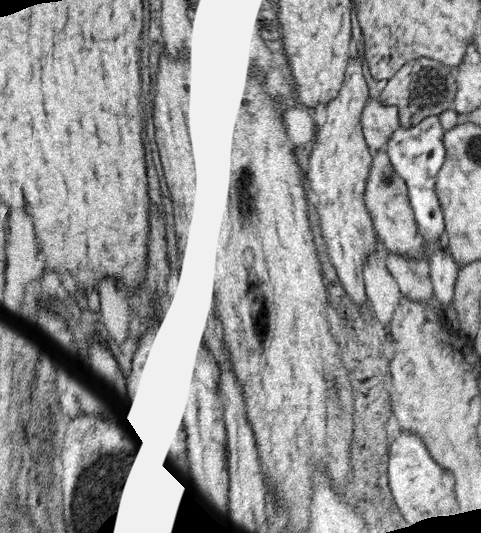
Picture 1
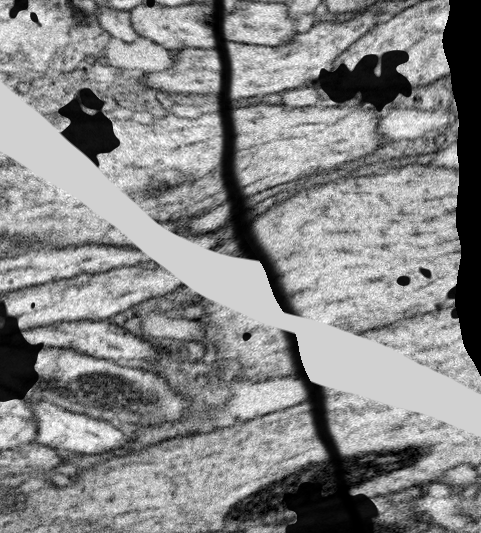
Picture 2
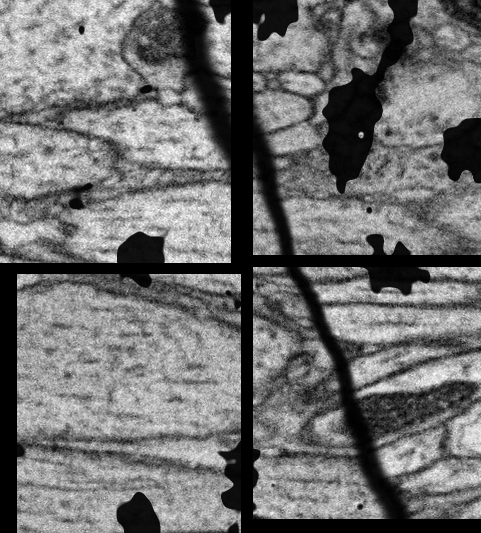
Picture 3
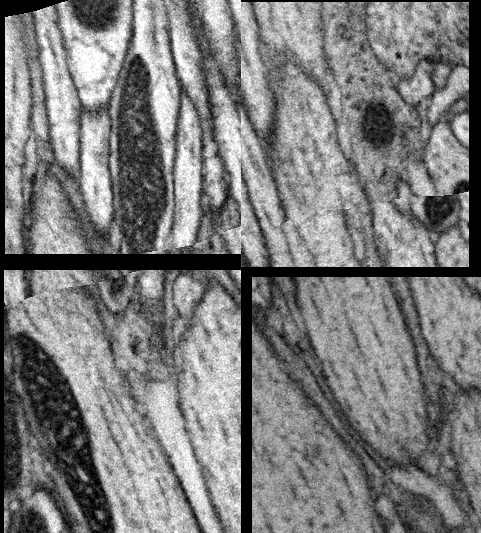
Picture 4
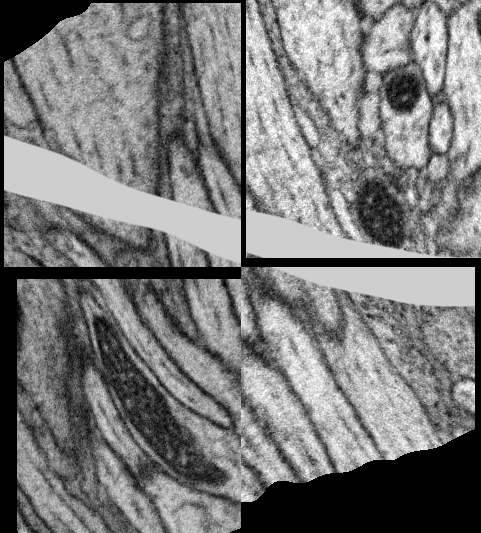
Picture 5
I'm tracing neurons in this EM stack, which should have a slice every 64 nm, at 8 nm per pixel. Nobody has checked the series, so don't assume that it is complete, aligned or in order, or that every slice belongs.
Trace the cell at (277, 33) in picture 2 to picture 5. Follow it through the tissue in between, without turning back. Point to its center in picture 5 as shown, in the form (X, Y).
(386, 40)

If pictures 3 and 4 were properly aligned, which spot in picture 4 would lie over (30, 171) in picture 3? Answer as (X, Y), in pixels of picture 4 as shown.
(464, 447)

